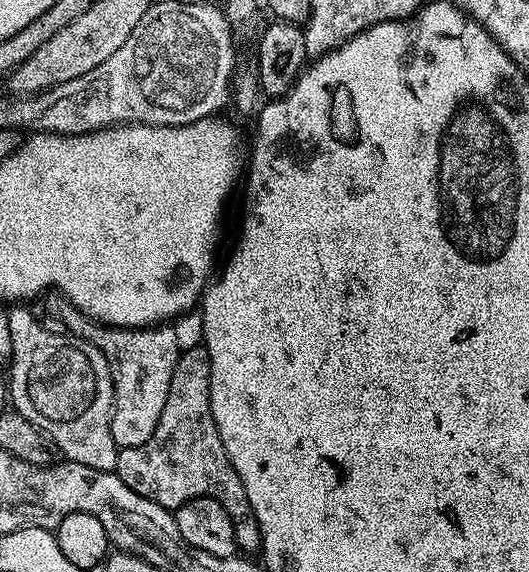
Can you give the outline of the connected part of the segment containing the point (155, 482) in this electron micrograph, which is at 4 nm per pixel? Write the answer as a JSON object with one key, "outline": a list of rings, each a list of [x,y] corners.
{"outline":[[[205,347],[198,348],[184,348],[179,354],[177,367],[173,367],[173,379],[169,383],[169,399],[165,399],[165,411],[161,411],[161,419],[157,419],[157,431],[153,431],[153,435],[149,435],[149,439],[137,447],[120,449],[117,455],[117,467],[113,471],[126,485],[133,487],[137,495],[145,495],[145,499],[155,501],[161,507],[172,511],[194,497],[217,499],[235,520],[236,546],[240,550],[258,550],[261,546],[261,527],[253,515],[249,495],[245,495],[245,487],[237,471],[233,463],[229,463],[229,455],[225,455],[221,435],[217,435],[217,423],[213,423],[213,411],[209,403],[211,382],[209,351]]]}

